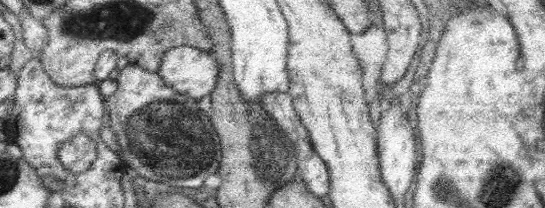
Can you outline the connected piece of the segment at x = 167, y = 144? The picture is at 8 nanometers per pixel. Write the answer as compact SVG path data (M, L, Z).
M126 65L117 76L118 90L104 97L106 121L116 135L122 149L120 158L127 167L136 170L138 176L154 182L164 182L180 188L204 188L203 182L219 170L221 147L217 132L209 121L208 112L198 108L197 101L188 95L182 95L169 88L157 73L151 73L136 65Z

